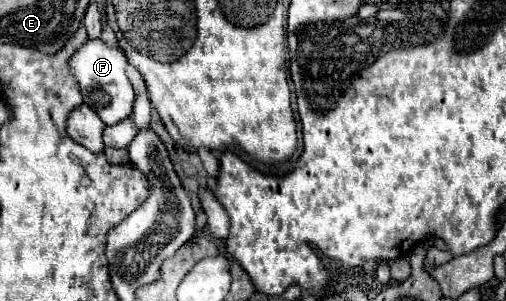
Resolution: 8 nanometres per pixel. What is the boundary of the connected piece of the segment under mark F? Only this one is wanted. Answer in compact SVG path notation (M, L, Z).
M87 39L67 61L71 75L75 77L79 91L83 95L83 103L89 105L107 125L119 123L129 117L135 101L135 93L131 87L131 81L125 75L127 57L123 49L111 47L101 39Z

